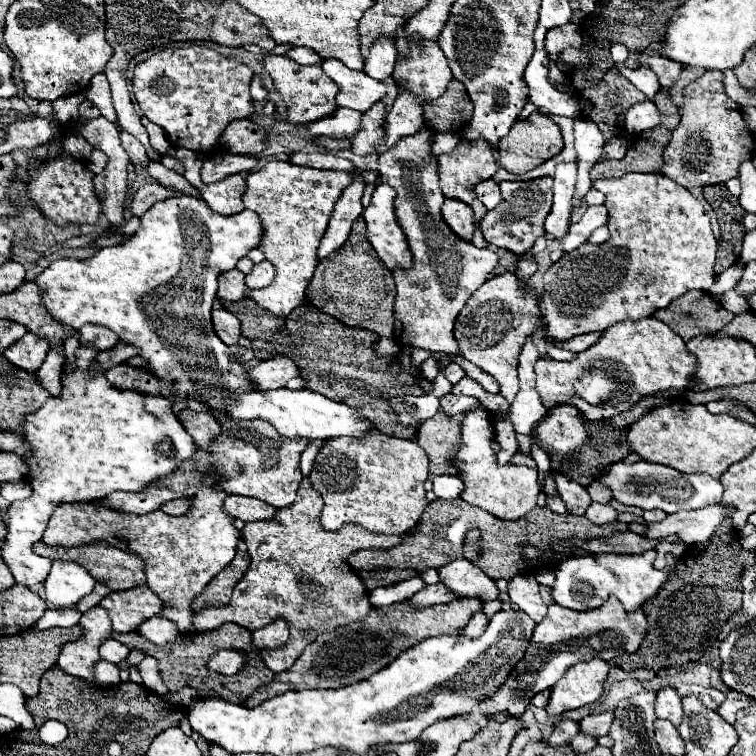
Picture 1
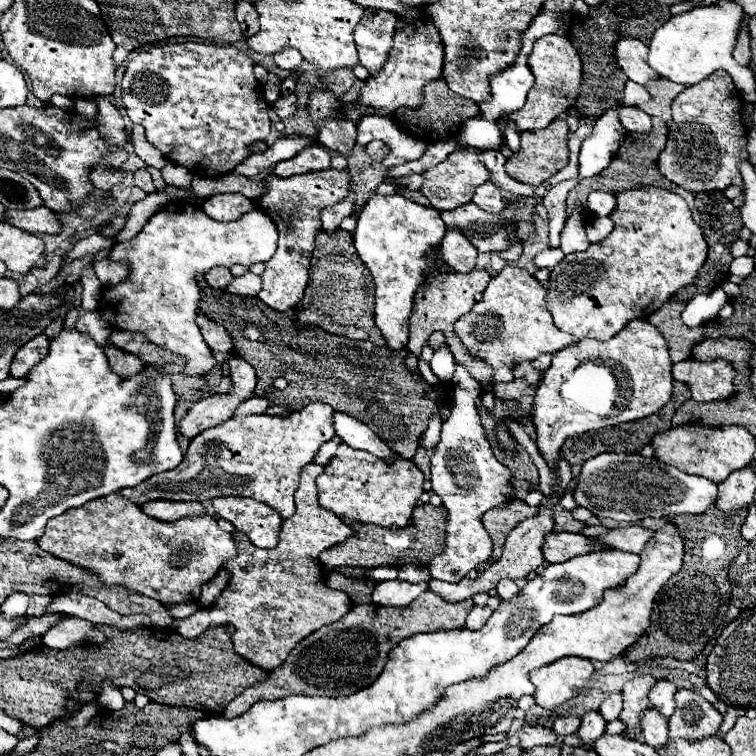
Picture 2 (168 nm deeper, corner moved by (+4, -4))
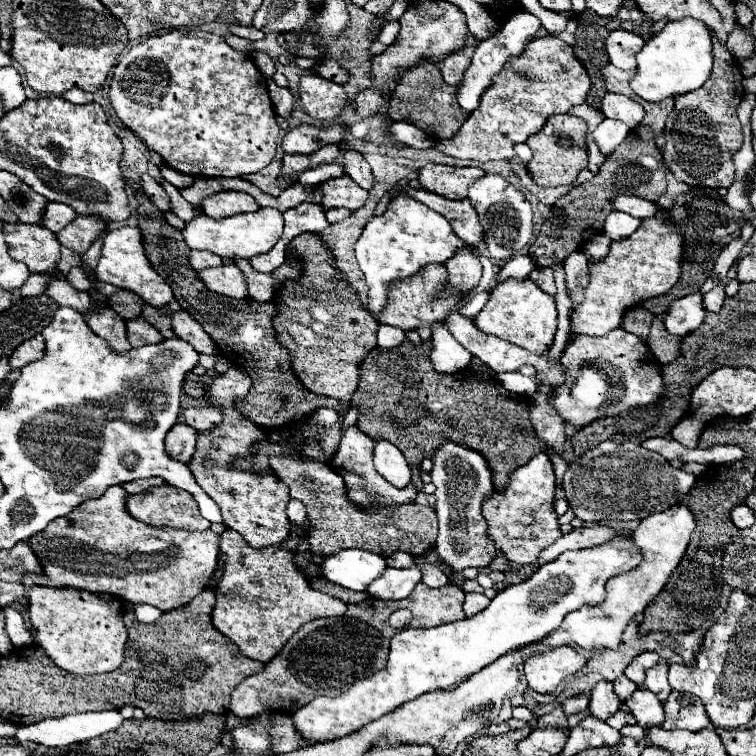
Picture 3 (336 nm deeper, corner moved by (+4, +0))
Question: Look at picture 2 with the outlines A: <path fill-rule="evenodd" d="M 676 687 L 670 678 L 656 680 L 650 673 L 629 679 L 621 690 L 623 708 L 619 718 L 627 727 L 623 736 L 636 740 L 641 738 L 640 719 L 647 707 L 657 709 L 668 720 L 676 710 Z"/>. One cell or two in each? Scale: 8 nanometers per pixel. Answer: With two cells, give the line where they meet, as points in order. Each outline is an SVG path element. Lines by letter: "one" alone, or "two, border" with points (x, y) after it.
A: two, border (657, 680), (648, 691), (648, 700), (651, 705)

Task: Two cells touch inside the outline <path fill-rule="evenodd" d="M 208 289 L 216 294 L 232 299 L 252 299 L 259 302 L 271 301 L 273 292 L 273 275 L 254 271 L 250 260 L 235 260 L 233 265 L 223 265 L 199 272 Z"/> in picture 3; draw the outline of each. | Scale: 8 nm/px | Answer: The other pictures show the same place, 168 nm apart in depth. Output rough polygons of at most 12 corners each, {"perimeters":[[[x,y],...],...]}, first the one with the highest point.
{"perimeters":[[[235,260],[246,277],[249,297],[271,301],[273,275],[254,271],[250,260]],[[233,265],[199,272],[216,294],[249,297],[244,272]]]}

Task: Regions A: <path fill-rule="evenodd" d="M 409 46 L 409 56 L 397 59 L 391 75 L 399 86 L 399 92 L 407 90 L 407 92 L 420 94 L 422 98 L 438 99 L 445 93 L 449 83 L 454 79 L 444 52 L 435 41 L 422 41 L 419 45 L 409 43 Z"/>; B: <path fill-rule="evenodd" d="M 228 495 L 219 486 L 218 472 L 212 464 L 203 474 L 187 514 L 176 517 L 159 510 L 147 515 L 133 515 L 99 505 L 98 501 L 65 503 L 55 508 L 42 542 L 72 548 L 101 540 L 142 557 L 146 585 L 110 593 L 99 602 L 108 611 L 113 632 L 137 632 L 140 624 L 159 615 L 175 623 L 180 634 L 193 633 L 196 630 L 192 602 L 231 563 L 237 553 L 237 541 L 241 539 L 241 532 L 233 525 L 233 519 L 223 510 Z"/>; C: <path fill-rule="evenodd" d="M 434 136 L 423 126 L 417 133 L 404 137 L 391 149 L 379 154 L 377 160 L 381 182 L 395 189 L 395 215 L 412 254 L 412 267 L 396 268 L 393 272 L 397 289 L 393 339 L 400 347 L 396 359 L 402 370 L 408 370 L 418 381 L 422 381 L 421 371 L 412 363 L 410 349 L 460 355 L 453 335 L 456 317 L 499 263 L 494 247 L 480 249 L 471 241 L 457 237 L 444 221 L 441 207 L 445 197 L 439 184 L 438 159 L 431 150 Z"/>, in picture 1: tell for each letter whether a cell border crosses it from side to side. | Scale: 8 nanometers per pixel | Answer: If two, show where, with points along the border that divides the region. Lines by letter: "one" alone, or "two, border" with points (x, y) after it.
A: one
B: two, border (146, 584), (162, 602), (162, 608), (158, 614)
C: one

